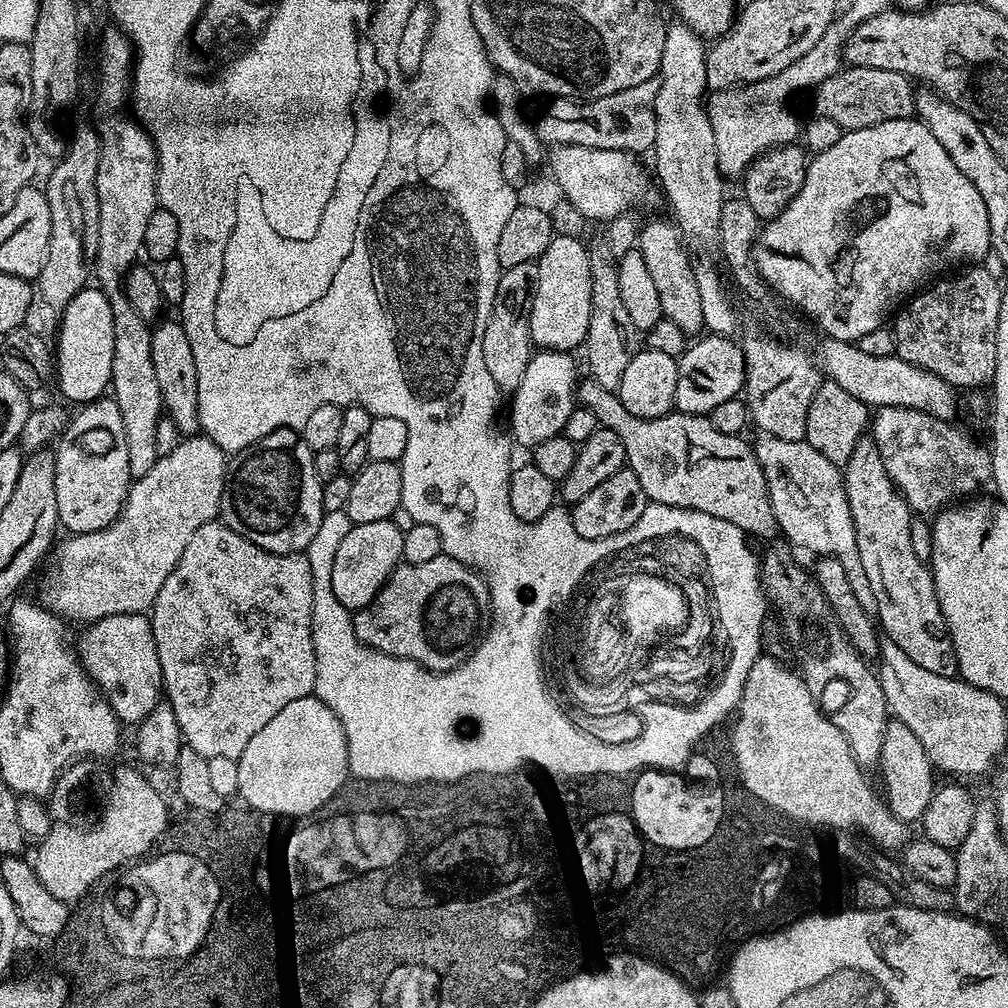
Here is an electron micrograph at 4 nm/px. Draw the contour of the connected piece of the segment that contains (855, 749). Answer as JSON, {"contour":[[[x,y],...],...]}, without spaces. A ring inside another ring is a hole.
{"contour":[[[836,644],[836,652],[832,652],[828,660],[824,660],[824,671],[818,676],[821,681],[825,681],[831,678],[832,672],[840,672],[840,676],[848,676],[848,680],[852,680],[852,700],[844,704],[843,710],[834,712],[834,719],[838,730],[842,730],[854,758],[859,762],[861,768],[868,770],[871,769],[871,764],[873,767],[880,763],[882,738],[890,719],[890,713],[886,698],[882,694],[879,675],[873,669],[872,672],[868,669],[869,661],[865,657],[856,660],[858,655],[857,653],[855,656],[848,656],[848,648],[840,648],[840,644]]]}

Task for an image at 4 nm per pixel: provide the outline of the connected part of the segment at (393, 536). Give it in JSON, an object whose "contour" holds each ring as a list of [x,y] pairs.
{"contour":[[[390,519],[353,524],[352,529],[339,543],[338,554],[334,557],[331,581],[334,598],[338,598],[338,602],[342,602],[344,608],[349,610],[367,608],[380,593],[380,587],[400,567],[404,559],[402,554],[404,528],[396,523],[395,519]]]}

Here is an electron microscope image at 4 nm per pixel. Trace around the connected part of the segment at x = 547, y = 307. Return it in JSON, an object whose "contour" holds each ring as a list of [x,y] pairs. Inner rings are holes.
{"contour":[[[553,235],[550,246],[540,255],[538,261],[538,290],[534,290],[532,309],[530,310],[530,334],[537,349],[549,352],[571,353],[572,348],[579,349],[590,330],[590,258],[589,245],[584,245],[576,236]]]}

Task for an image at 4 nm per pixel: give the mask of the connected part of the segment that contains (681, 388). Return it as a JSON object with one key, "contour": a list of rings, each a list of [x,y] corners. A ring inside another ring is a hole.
{"contour":[[[705,335],[706,338],[691,343],[685,349],[684,355],[679,357],[679,378],[675,390],[675,409],[692,416],[709,415],[716,406],[723,404],[728,399],[737,397],[744,389],[745,382],[745,356],[743,347],[731,337]]]}

